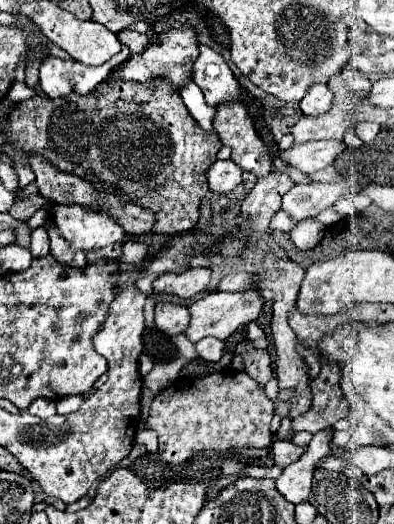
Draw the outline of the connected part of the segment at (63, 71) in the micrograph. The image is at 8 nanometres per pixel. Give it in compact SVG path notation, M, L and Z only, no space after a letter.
M122 44L118 55L114 55L106 65L86 67L78 61L62 61L58 57L50 57L40 65L40 87L50 99L66 97L70 93L86 95L98 83L102 83L108 73L128 59L128 45Z

